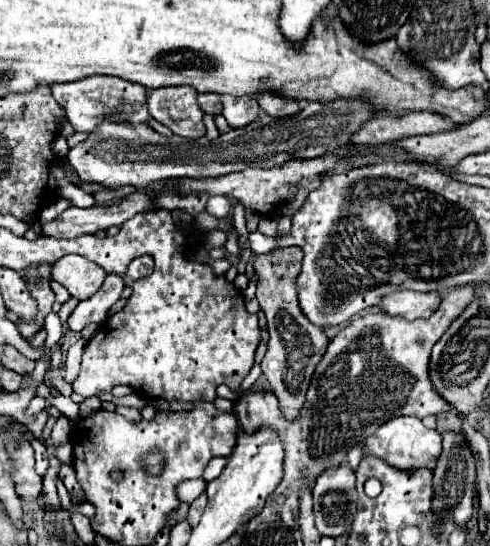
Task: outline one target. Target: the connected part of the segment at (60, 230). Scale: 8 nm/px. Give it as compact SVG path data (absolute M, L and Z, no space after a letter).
M140 190L130 194L126 200L110 206L110 208L68 208L52 222L40 224L42 236L52 238L78 238L84 234L96 234L98 230L106 230L110 226L122 226L130 216L138 212L152 210L152 194L148 190Z

